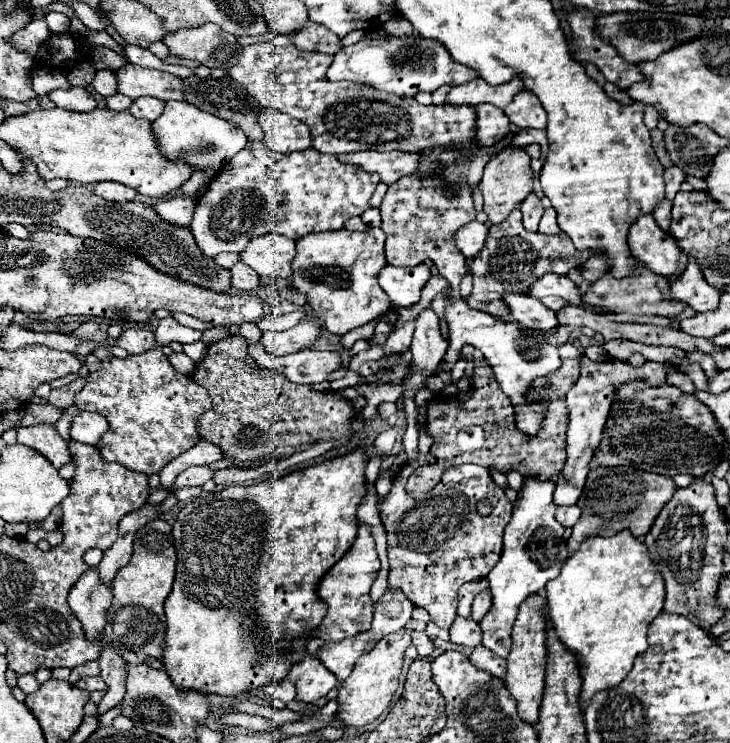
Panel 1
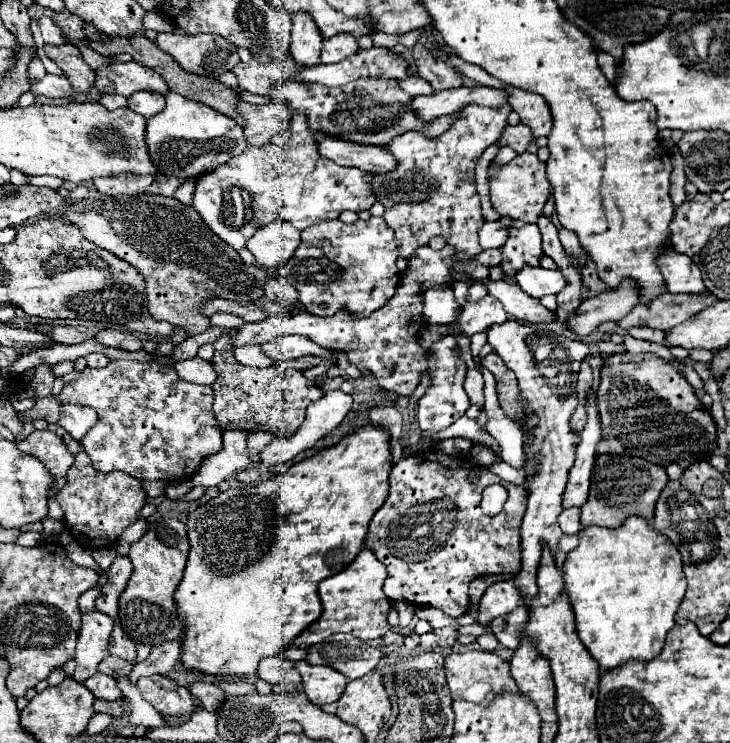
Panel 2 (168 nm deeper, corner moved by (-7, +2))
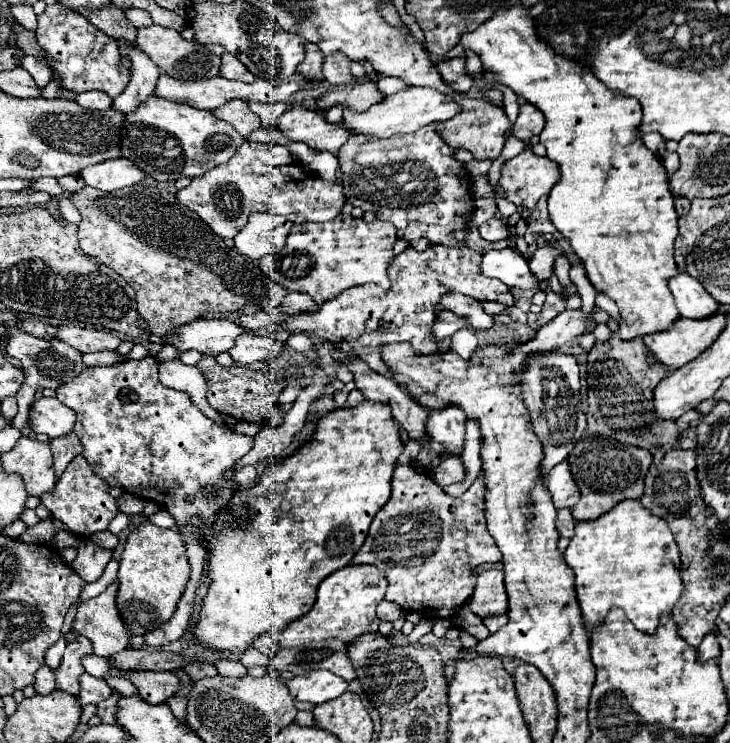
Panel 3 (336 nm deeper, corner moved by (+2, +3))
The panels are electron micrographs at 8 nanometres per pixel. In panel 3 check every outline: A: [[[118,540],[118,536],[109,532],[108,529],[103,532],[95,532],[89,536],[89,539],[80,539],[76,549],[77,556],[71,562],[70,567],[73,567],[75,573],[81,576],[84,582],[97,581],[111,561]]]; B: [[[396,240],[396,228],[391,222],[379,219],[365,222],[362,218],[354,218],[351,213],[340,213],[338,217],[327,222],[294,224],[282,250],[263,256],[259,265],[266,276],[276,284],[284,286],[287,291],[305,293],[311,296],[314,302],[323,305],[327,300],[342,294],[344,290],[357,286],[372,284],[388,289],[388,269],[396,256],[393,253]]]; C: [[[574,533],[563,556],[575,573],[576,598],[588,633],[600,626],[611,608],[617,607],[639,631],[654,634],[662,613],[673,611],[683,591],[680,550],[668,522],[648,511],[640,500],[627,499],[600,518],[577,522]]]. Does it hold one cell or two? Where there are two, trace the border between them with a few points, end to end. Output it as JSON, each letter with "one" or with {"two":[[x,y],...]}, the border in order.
{"A":{"two":[[88,539],[102,547],[113,549]]},"B":"one","C":"one"}

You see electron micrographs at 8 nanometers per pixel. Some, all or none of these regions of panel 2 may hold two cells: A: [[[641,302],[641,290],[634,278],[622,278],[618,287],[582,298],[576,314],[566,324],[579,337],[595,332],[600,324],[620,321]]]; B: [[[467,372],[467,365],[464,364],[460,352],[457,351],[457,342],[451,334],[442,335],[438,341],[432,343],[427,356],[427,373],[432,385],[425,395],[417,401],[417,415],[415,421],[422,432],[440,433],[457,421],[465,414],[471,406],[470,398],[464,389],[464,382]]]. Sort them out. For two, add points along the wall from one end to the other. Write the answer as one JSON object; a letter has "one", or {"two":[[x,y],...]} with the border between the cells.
{"A":"one","B":"one"}

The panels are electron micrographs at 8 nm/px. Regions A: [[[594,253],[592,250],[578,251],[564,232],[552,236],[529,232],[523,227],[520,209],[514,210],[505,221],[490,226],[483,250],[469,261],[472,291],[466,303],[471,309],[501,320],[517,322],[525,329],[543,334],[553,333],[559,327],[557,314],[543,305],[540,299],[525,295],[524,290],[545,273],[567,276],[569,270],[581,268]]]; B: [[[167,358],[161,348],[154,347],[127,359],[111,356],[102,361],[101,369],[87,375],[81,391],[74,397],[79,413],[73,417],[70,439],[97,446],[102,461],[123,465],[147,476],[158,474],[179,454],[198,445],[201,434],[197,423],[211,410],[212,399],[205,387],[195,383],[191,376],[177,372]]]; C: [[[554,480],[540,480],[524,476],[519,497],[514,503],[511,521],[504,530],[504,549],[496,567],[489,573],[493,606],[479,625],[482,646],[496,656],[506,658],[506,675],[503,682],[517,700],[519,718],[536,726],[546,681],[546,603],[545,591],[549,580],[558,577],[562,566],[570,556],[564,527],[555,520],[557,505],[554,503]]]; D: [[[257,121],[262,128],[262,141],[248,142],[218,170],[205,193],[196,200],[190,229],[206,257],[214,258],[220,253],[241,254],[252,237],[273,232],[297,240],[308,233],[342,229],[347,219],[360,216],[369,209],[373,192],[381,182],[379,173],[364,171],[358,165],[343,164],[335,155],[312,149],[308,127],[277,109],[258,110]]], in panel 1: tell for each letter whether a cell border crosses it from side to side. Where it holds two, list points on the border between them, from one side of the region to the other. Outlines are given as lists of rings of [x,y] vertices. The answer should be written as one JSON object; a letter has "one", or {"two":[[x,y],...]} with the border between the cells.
{"A":{"two":[[523,294],[516,291],[508,291],[501,296],[511,319]]},"B":{"two":[[79,410],[90,410],[99,413],[106,421],[107,428],[97,441],[97,445]]},"C":{"two":[[542,593],[538,592],[529,595],[518,607],[511,627],[511,643],[506,658]]},"D":{"two":[[261,141],[280,152],[310,148]]}}

